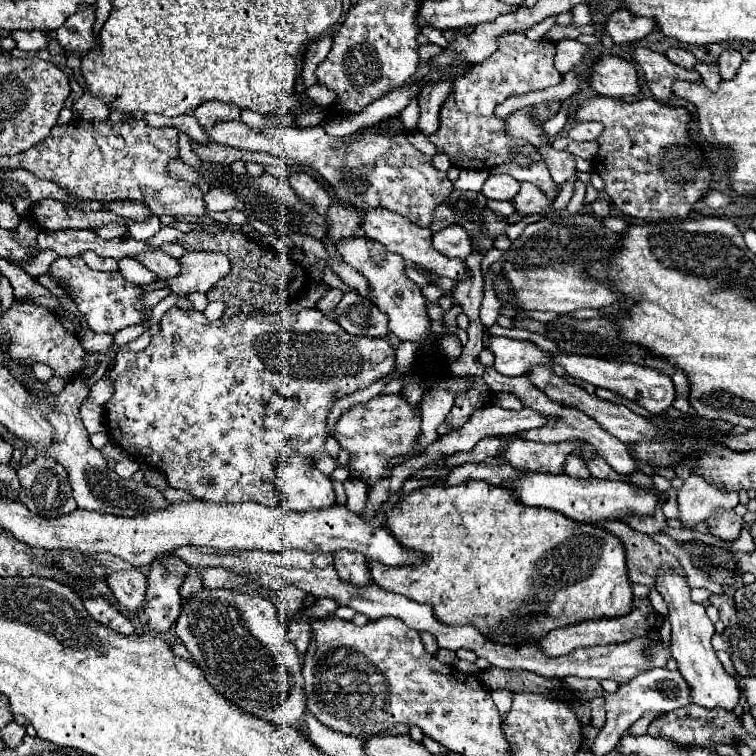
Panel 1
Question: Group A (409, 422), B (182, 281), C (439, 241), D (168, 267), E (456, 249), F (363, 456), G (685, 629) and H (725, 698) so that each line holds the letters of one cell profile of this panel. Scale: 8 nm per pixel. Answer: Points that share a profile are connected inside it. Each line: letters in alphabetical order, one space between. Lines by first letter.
A F
B
C E
D
G H

